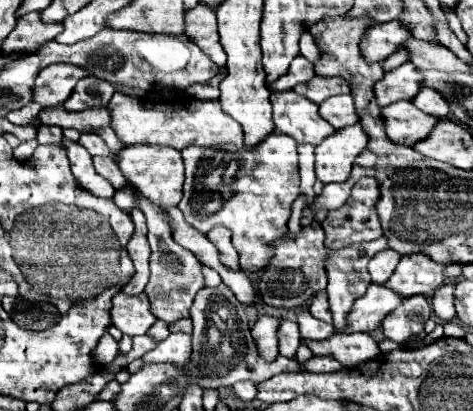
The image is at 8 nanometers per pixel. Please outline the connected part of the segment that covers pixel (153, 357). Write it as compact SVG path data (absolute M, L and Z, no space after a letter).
M169 334L163 342L159 342L153 350L141 356L145 364L173 364L181 372L185 372L191 356L191 336L189 334Z

